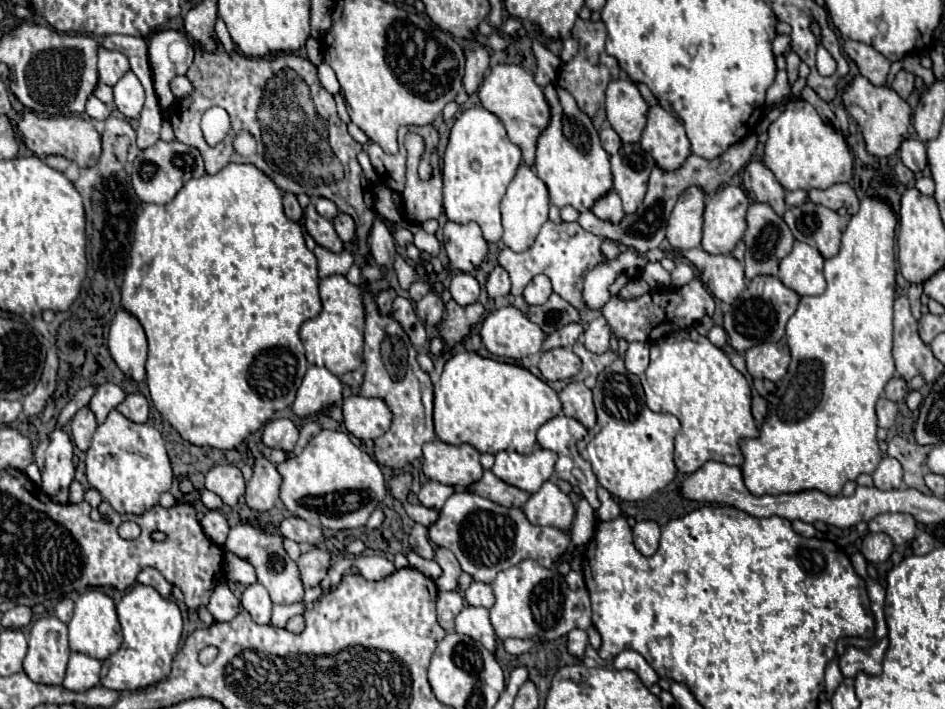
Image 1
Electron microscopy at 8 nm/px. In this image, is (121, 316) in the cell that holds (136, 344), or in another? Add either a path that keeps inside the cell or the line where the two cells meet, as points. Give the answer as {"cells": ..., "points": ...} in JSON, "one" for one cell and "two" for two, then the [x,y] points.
{"cells":"one","points":[[136,343]]}

